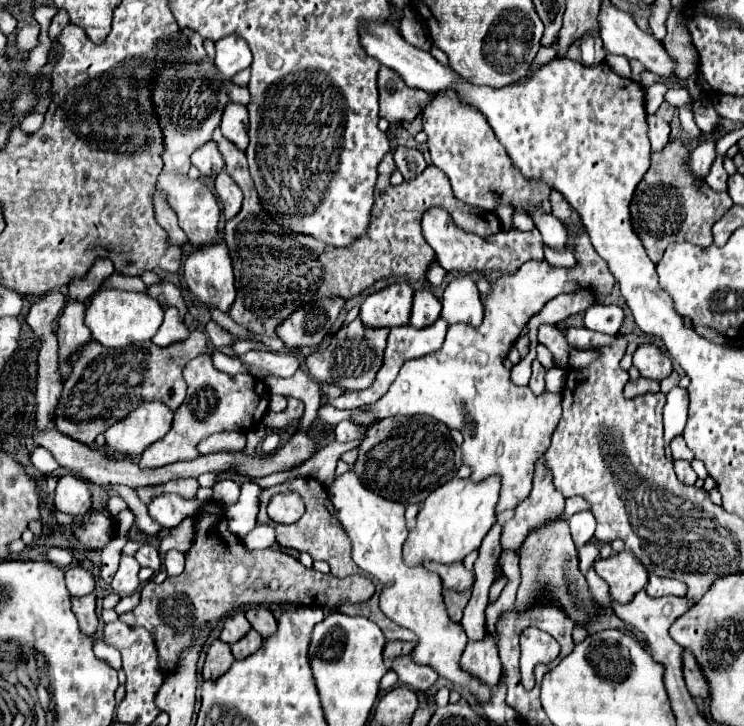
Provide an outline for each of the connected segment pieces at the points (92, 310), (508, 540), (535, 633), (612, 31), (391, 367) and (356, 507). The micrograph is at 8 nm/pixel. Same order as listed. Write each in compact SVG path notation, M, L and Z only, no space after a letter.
M102 290L92 298L90 308L86 310L86 326L92 332L92 338L108 348L124 348L134 342L150 340L160 324L164 310L160 302L146 292L126 292L126 290Z
M536 464L530 496L516 506L514 516L504 524L502 550L518 552L530 532L560 518L564 518L564 496L556 492L552 476L544 470L544 466Z
M526 628L520 634L520 670L522 682L526 684L526 690L534 686L534 666L538 662L554 660L560 654L560 646L556 638L552 638L548 632L542 632L538 628Z
M602 8L600 10L600 36L604 40L604 48L610 52L610 54L622 54L626 56L628 60L636 58L644 64L644 68L652 70L654 74L660 74L660 76L674 76L676 72L676 62L674 58L668 54L668 50L664 48L664 44L660 40L656 40L654 36L642 32L638 28L638 24L634 22L634 18L628 14L628 12L622 12L618 8Z
M438 318L432 326L428 326L428 328L420 328L420 330L412 328L410 324L392 328L390 334L388 334L386 350L384 350L384 362L382 362L382 366L380 366L380 370L378 370L378 374L376 374L372 386L370 386L368 390L344 392L344 394L338 396L332 404L334 404L336 408L358 408L358 406L376 402L376 400L388 390L388 386L394 382L394 378L398 376L402 364L404 364L408 358L420 358L420 356L426 356L426 354L430 354L430 352L434 352L434 350L438 350L438 348L442 346L442 342L444 342L444 338L446 338L446 328L448 328L448 324L446 324L442 318Z
M354 472L336 476L336 482L328 488L328 496L338 512L336 516L340 524L352 540L354 562L376 582L380 582L380 610L392 622L412 630L418 636L418 642L410 652L412 660L418 664L428 664L440 676L456 682L462 688L468 688L478 704L488 704L492 698L492 688L480 682L476 676L460 670L460 658L468 644L468 636L460 622L452 622L452 618L448 618L440 578L424 566L408 568L402 562L402 544L408 536L404 506L366 490Z

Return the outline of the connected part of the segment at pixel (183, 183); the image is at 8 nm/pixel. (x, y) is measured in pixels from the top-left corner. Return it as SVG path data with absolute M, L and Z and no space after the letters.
M168 174L162 178L162 188L168 192L168 204L178 216L180 228L186 232L188 240L192 246L206 246L218 240L218 220L220 220L220 206L216 196L200 182L200 180L190 180L186 176L178 174Z

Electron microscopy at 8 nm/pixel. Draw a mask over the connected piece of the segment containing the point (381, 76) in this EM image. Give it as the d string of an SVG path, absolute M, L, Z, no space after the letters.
M382 66L378 72L378 92L380 116L388 122L404 122L416 118L430 100L428 92L406 86L404 80L386 66Z

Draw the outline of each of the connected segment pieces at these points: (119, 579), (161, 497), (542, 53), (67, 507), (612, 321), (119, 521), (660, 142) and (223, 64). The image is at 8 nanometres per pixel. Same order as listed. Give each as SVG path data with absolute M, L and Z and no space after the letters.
M122 556L120 568L114 574L114 578L112 578L114 592L118 592L120 596L132 594L140 586L140 582L138 582L138 570L140 570L140 566L138 566L138 562L132 556Z
M158 494L148 502L148 514L164 528L176 528L186 516L194 516L200 506L200 500L186 500L178 494Z
M542 46L540 50L538 50L538 54L536 54L536 60L534 60L534 64L530 66L530 72L536 68L536 66L540 66L540 64L546 64L548 60L552 60L556 56L556 50L554 50L554 46Z
M64 474L58 480L54 506L60 512L66 512L70 516L84 516L90 512L90 490L88 484L74 474Z
M594 304L586 310L584 326L590 330L598 330L604 334L616 334L624 322L624 310L620 306L602 306Z
M122 510L116 518L114 518L114 522L116 522L116 536L126 536L128 534L128 530L132 530L132 526L134 526L134 514L132 514L132 510Z
M652 114L648 116L648 126L650 126L650 144L652 144L652 152L660 152L670 138L670 124L664 122L660 116Z
M226 36L216 42L216 68L226 78L232 78L236 72L248 68L252 64L252 54L248 44L238 36Z

